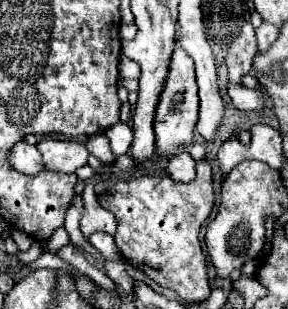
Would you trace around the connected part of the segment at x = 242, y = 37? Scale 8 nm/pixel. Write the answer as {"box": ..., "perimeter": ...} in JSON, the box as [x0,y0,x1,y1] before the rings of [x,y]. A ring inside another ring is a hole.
{"box":[226,21,258,85],"perimeter":[[[250,21],[240,27],[236,39],[228,47],[226,65],[228,65],[228,79],[232,85],[240,85],[242,77],[250,73],[254,53],[258,53],[256,47],[256,35],[254,27],[250,27]]]}

